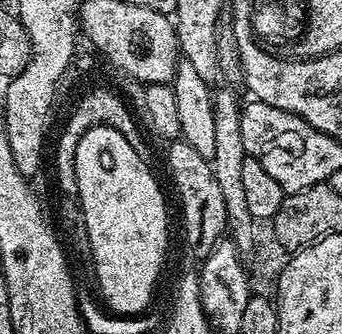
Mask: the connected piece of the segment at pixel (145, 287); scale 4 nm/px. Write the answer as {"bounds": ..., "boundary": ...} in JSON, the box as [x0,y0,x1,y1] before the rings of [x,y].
{"bounds":[75,124,166,317],"boundary":[[[107,124],[92,125],[79,140],[75,152],[77,199],[87,222],[91,258],[95,266],[97,291],[102,291],[105,307],[111,313],[133,317],[147,311],[162,263],[166,260],[166,200],[158,180],[146,169],[141,151],[124,134]]]}

